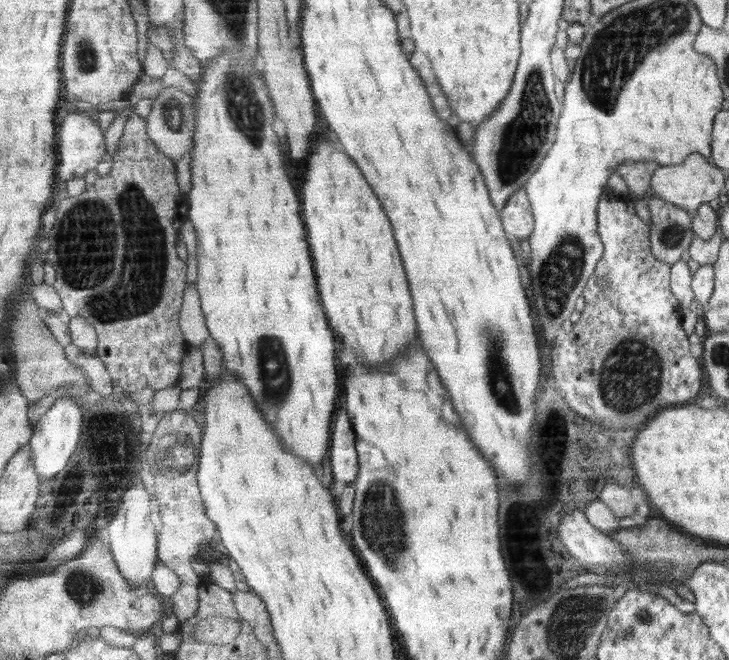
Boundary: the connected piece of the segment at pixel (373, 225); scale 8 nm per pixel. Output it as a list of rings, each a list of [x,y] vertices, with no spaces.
[[[317,138],[311,146],[311,156],[305,158],[307,164],[307,174],[305,174],[305,184],[303,184],[303,220],[307,223],[308,241],[311,244],[311,252],[313,254],[314,267],[316,275],[318,276],[318,287],[320,295],[323,299],[323,307],[333,324],[333,328],[343,336],[343,342],[355,352],[357,360],[361,360],[363,364],[371,364],[371,366],[379,366],[379,364],[385,364],[385,360],[395,360],[397,356],[403,356],[409,346],[413,344],[413,340],[417,340],[417,320],[415,320],[415,314],[413,314],[413,296],[409,292],[409,282],[407,282],[407,274],[405,274],[405,268],[403,268],[403,260],[401,260],[402,254],[399,252],[399,246],[397,246],[397,240],[393,236],[393,226],[379,202],[379,198],[375,196],[373,188],[369,186],[367,178],[363,176],[363,172],[359,170],[359,166],[345,154],[341,152],[337,146],[327,146],[331,144],[329,138]]]

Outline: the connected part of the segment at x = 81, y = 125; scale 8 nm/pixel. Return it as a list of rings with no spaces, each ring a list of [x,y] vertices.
[[[75,111],[63,118],[58,130],[58,179],[65,182],[83,179],[85,174],[93,168],[97,168],[103,162],[103,156],[108,152],[106,136],[91,118],[83,116],[83,112]]]

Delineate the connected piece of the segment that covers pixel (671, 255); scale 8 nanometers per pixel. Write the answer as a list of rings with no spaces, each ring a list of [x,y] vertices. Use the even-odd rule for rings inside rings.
[[[650,195],[644,201],[648,202],[652,220],[650,229],[654,255],[667,264],[679,262],[693,239],[692,217],[678,205],[657,196]]]

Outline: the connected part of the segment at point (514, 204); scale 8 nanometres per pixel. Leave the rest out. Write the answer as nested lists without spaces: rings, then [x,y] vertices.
[[[525,187],[510,197],[509,203],[500,215],[503,217],[507,234],[511,234],[520,240],[529,241],[529,236],[535,228],[535,220],[533,220],[534,213]]]

